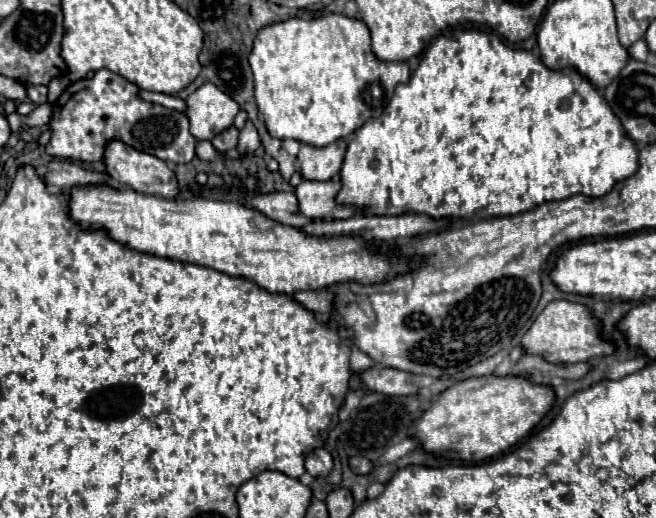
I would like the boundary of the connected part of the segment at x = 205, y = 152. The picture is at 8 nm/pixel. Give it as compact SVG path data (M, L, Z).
M198 141L196 143L196 155L204 161L212 161L216 157L216 149L212 147L210 141Z

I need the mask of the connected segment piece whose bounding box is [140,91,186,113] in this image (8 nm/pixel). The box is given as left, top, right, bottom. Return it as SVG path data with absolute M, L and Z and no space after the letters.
M140 91L140 97L146 99L146 101L152 101L152 103L160 103L168 109L176 109L180 113L186 111L186 101L180 99L180 97L172 97L172 95L166 95L166 93L152 93L152 91Z

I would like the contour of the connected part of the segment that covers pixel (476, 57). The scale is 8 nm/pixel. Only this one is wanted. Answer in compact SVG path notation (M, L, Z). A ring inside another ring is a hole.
M452 29L448 31L448 37L440 35L436 37L430 47L424 51L418 69L412 73L408 83L400 83L394 91L394 97L382 111L378 119L368 119L360 129L352 133L352 139L348 139L348 151L344 157L344 165L340 169L342 177L342 189L336 197L342 205L356 205L364 207L364 213L372 215L404 215L404 213L426 213L430 217L442 219L486 219L486 217L504 217L504 215L516 215L522 211L528 211L540 203L546 201L560 201L574 193L582 193L588 197L602 197L606 195L614 183L628 179L638 169L638 149L636 141L630 139L604 99L604 95L586 79L582 73L578 73L574 67L564 69L550 69L542 63L538 55L526 49L512 49L500 41L494 33L478 31L478 29Z

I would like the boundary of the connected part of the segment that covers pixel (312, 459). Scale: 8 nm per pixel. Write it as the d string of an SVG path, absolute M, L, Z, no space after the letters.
M314 449L306 455L306 471L314 477L326 477L332 471L332 455L326 449Z

